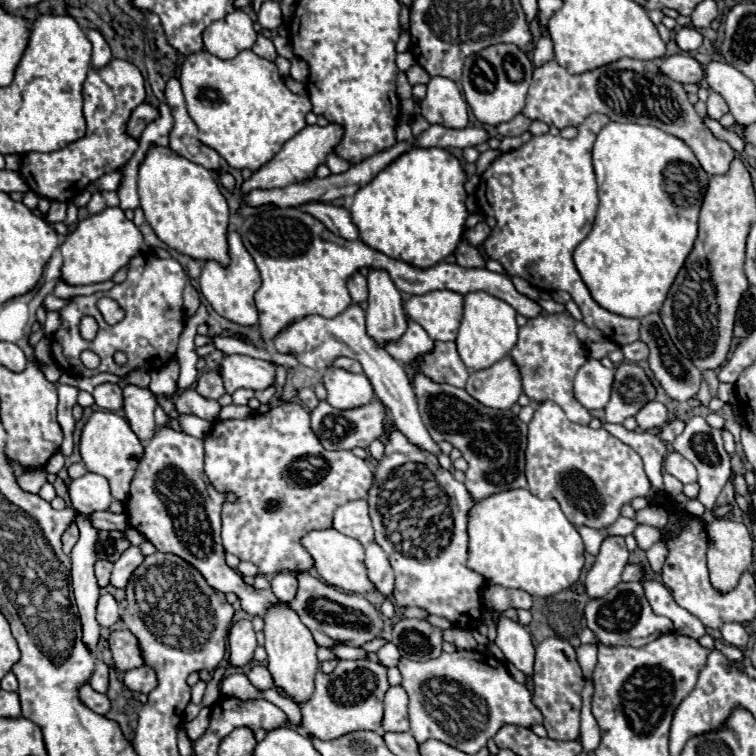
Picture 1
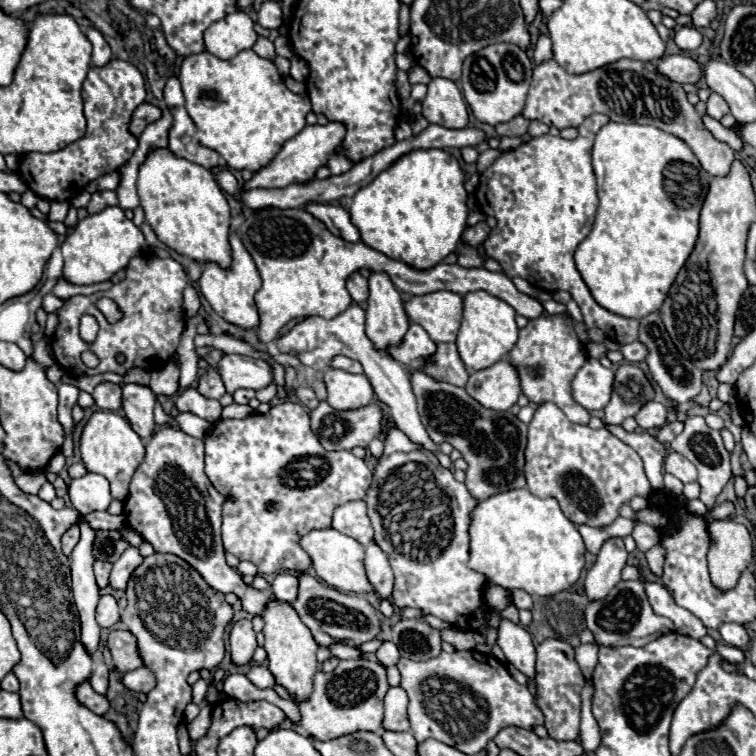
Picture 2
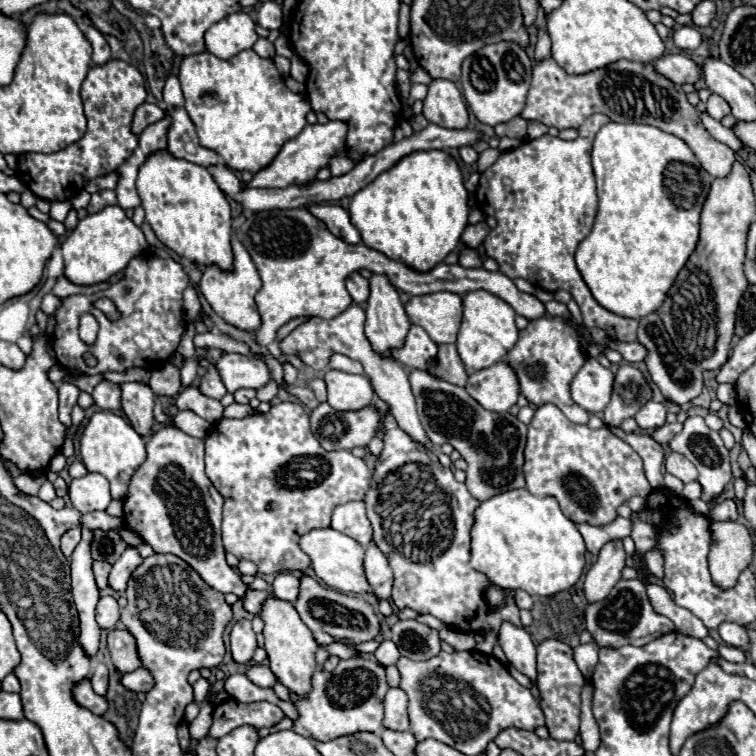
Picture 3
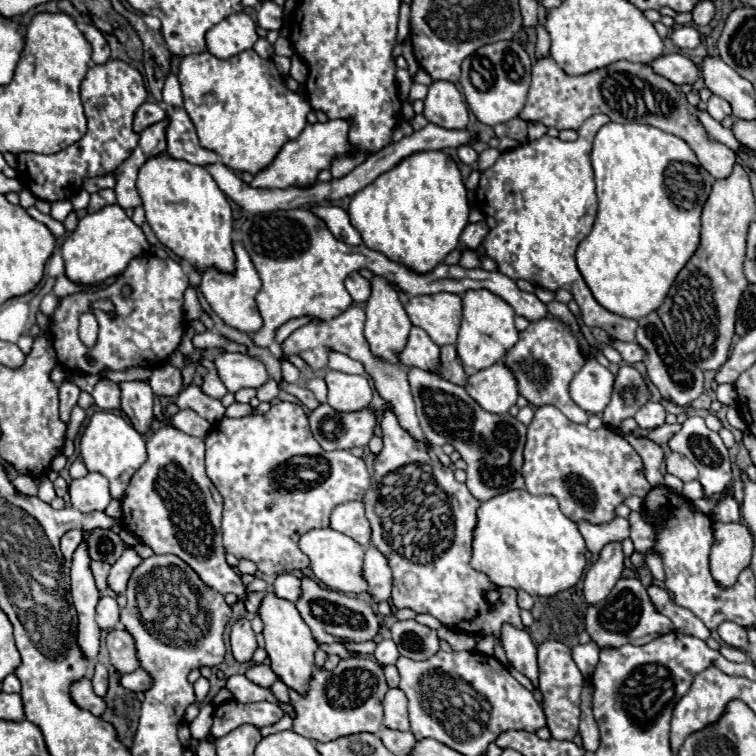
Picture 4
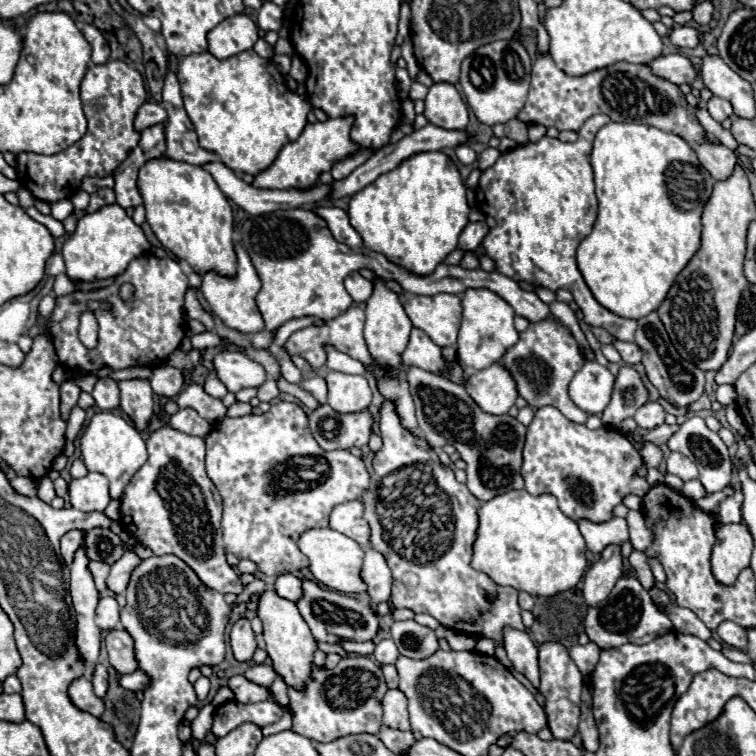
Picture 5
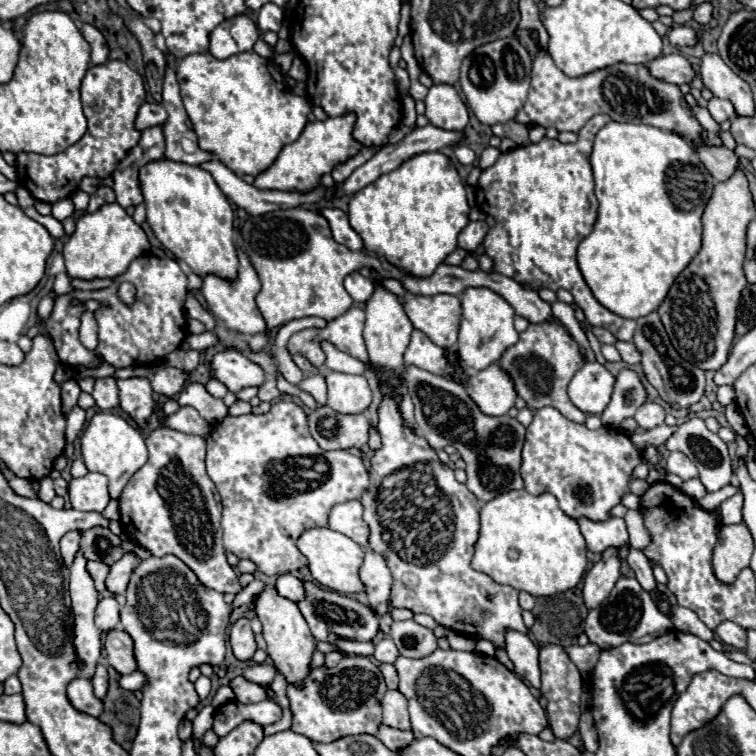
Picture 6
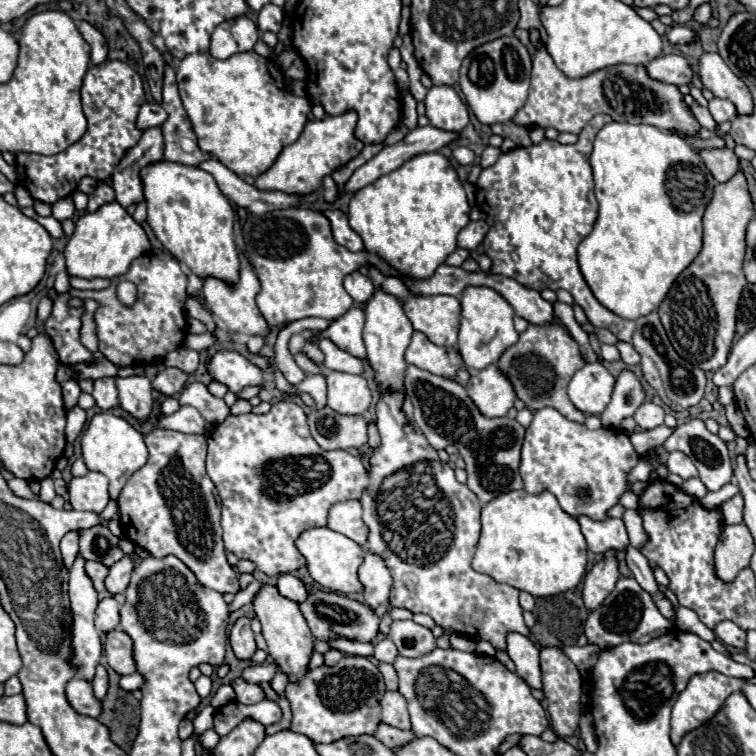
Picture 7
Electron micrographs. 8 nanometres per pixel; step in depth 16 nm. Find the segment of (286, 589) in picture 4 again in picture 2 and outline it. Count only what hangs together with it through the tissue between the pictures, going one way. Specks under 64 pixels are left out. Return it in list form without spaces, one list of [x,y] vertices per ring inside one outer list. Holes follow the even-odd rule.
[[[282,572],[274,578],[272,582],[272,592],[278,600],[284,602],[294,602],[298,596],[298,578],[290,572]]]

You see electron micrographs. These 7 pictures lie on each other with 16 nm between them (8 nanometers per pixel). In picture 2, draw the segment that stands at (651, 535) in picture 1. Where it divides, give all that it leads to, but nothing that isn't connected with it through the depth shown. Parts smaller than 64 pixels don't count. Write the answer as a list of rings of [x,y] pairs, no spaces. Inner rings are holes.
[[[634,516],[632,520],[634,520],[632,538],[634,538],[634,542],[636,542],[636,548],[642,550],[642,552],[648,552],[652,546],[658,544],[660,532],[658,532],[658,528],[654,528],[654,526],[650,526],[650,524],[644,524],[644,522],[636,520],[636,516]]]

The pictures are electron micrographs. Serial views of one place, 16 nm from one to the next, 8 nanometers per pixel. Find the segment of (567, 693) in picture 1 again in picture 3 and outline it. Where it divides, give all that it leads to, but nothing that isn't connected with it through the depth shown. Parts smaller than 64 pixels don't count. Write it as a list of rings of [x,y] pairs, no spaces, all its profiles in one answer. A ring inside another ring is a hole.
[[[544,640],[538,644],[538,692],[542,696],[540,708],[546,716],[546,728],[554,740],[574,740],[580,724],[580,690],[584,676],[578,670],[572,648],[560,640]]]

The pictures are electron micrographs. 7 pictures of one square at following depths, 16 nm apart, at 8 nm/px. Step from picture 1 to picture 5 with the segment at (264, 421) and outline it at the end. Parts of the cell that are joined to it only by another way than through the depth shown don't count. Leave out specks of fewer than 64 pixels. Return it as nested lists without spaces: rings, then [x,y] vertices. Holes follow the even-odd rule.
[[[278,402],[272,404],[266,414],[224,418],[220,424],[216,424],[206,436],[206,472],[222,496],[222,530],[226,552],[252,560],[258,570],[268,576],[278,576],[308,566],[308,558],[296,546],[300,534],[310,528],[328,526],[330,510],[340,502],[360,500],[370,484],[362,458],[352,456],[348,450],[326,452],[318,446],[308,430],[304,410],[294,402]]]

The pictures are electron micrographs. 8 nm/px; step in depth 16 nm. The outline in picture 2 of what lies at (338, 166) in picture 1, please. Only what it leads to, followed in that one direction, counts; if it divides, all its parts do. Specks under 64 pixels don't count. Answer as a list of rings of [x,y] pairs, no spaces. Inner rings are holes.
[[[334,154],[334,156],[330,156],[330,160],[328,160],[328,168],[330,168],[330,172],[332,172],[334,176],[346,174],[352,166],[354,166],[354,162],[348,160],[348,158],[344,158],[342,154]]]

